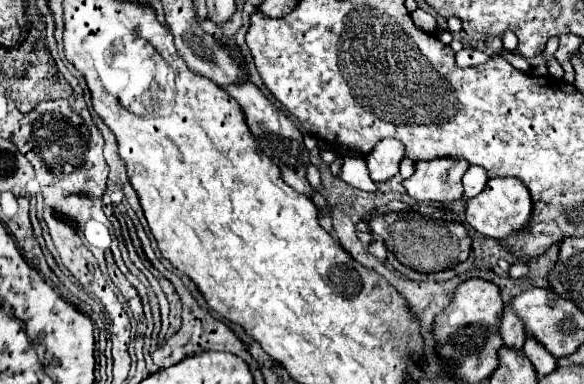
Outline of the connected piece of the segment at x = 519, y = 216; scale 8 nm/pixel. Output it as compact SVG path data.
M498 176L498 178L488 180L484 192L480 192L478 196L466 202L464 216L466 216L468 226L472 226L476 232L480 232L482 236L500 240L500 238L510 236L510 232L514 230L522 230L522 226L528 224L530 214L532 214L532 200L522 180L516 180L512 176Z

